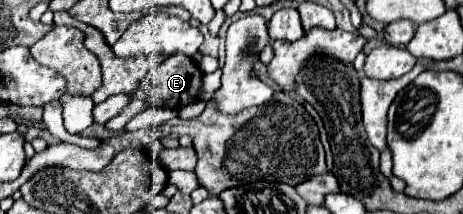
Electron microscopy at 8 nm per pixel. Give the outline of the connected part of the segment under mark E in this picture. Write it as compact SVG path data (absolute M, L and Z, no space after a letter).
M173 54L171 58L167 58L165 62L161 62L159 66L151 68L147 72L147 76L143 78L143 82L139 82L137 90L131 92L131 100L129 104L115 116L111 118L105 128L111 132L121 132L123 126L139 112L151 108L151 106L165 106L165 108L181 108L185 104L191 104L197 100L197 94L201 90L201 76L203 72L199 70L197 64L191 62L191 58L183 58L183 54Z

